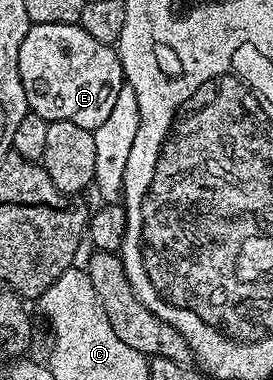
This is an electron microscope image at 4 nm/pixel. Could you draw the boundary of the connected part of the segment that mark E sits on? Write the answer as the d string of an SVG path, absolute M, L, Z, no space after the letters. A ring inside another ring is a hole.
M67 23L30 25L23 39L23 47L19 47L19 79L23 79L23 91L35 115L47 122L67 120L89 130L97 129L99 123L104 123L107 115L111 115L111 107L115 107L115 99L119 99L123 84L121 59L116 48L99 43L99 39L91 39L91 35L87 35L80 24Z

